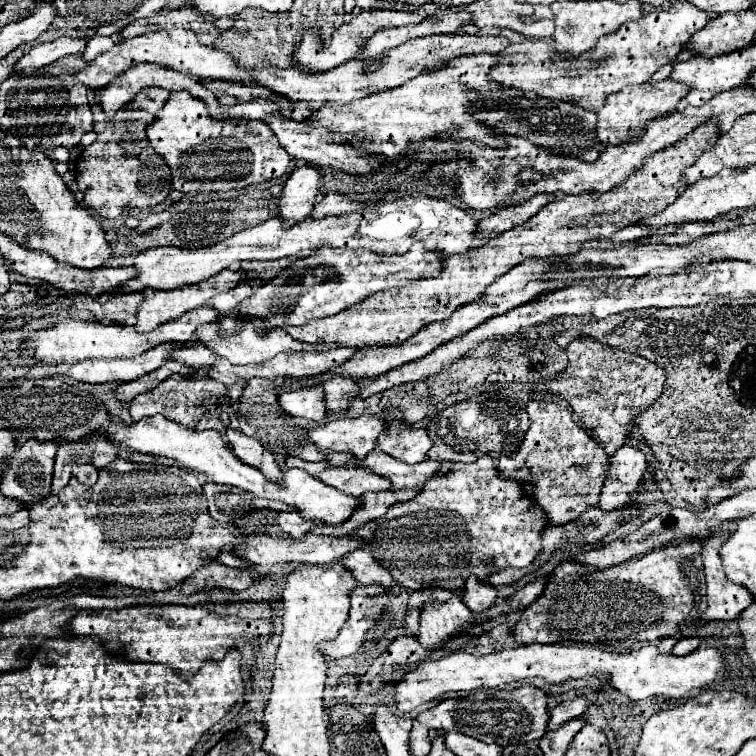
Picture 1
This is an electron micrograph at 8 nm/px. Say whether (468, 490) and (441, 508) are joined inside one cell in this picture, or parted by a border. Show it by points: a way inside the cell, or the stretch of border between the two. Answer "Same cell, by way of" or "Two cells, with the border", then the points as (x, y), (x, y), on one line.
Same cell, by way of (452, 496)

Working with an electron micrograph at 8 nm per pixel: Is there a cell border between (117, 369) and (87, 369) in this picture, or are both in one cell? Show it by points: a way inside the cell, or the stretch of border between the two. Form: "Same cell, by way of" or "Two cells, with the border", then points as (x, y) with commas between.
Same cell, by way of (102, 369)

